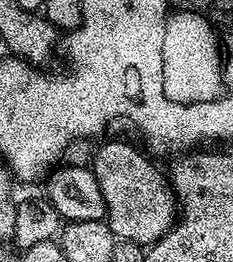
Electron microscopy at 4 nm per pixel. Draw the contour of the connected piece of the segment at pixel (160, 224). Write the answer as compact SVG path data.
M107 140L103 141L105 144L93 154L90 161L94 178L98 178L98 186L102 190L106 223L116 235L117 241L129 240L132 244L144 244L143 246L156 244L178 219L176 196L172 192L171 184L168 183L167 175L151 160L153 157L147 151L139 152L134 145L127 144L124 140Z

